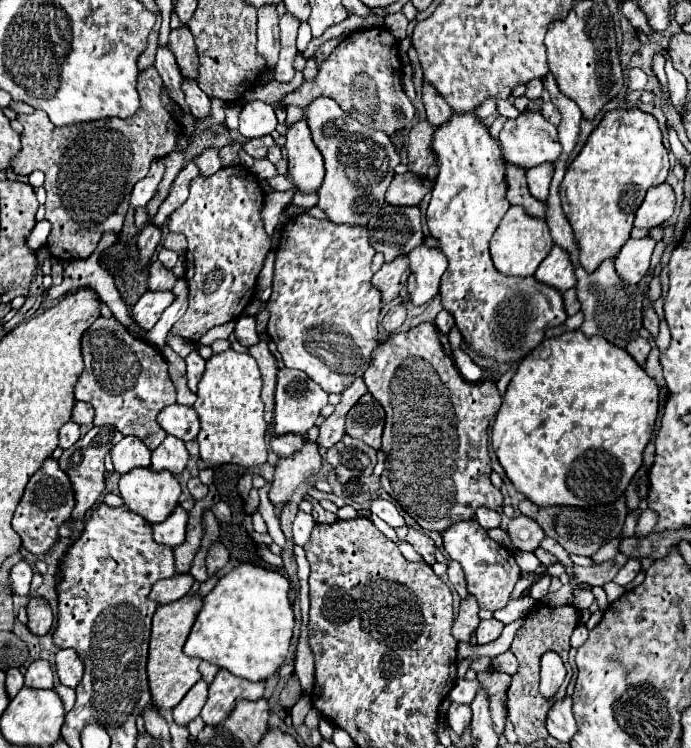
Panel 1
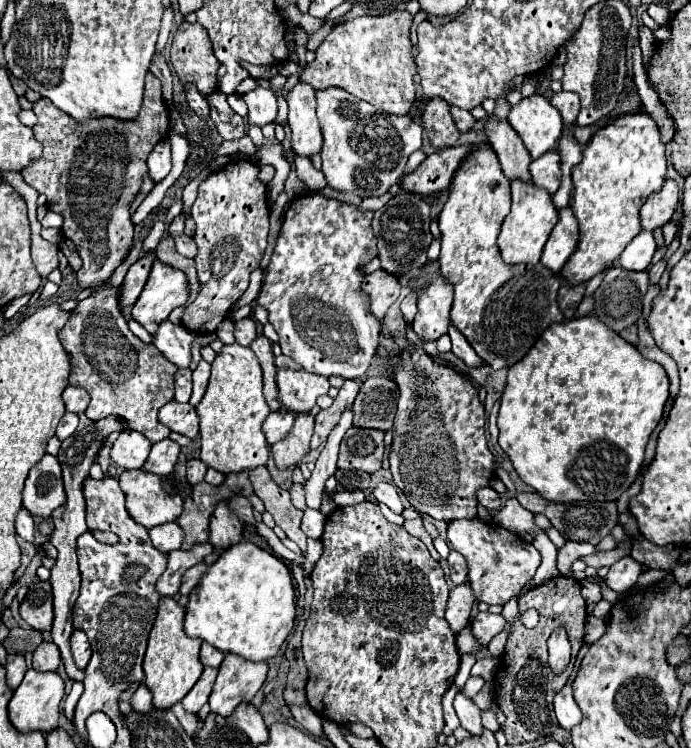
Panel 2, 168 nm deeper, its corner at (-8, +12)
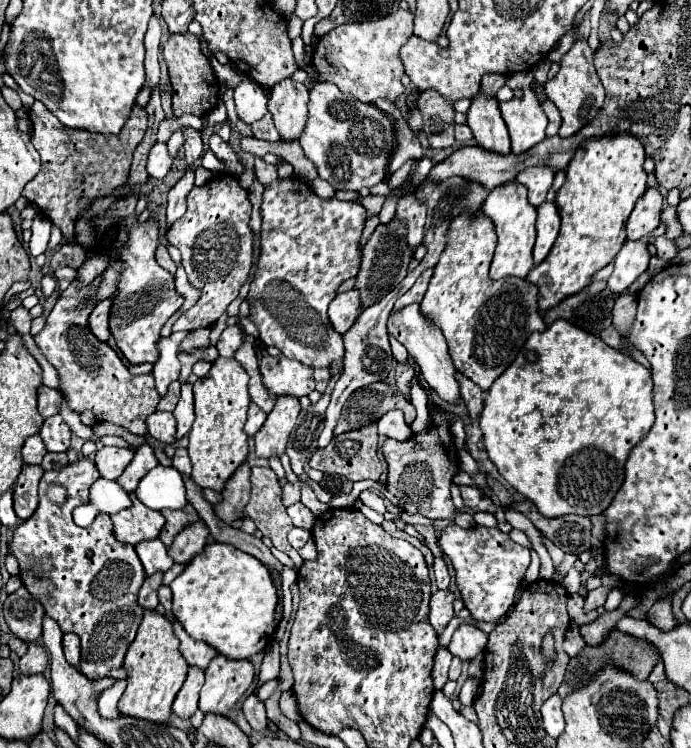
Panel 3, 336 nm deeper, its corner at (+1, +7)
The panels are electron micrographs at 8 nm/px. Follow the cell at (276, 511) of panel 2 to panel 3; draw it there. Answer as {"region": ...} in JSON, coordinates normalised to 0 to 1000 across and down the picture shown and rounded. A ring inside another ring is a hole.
{"region":[[[366,624],[363,626],[362,643],[365,654],[359,674],[353,678],[353,689],[362,691],[362,694],[370,699],[370,705],[379,710],[379,715],[388,718],[399,734],[411,737],[411,739],[434,758],[434,755],[440,753],[440,747],[437,747],[437,745],[431,742],[431,737],[423,734],[423,729],[417,729],[417,723],[414,723],[414,715],[417,715],[417,710],[420,710],[425,702],[423,702],[423,697],[420,697],[420,691],[417,691],[417,686],[414,686],[414,678],[411,678],[411,672],[408,672],[408,667],[405,667],[408,654],[405,654],[405,646],[402,646],[399,632],[397,632],[391,624]]]}

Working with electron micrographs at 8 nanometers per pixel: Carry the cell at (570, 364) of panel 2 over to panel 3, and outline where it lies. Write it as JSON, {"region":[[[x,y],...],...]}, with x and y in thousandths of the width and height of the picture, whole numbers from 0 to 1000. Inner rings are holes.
{"region":[[[808,426],[790,443],[770,445],[764,451],[764,456],[753,467],[750,477],[744,480],[744,485],[706,520],[703,536],[700,536],[700,549],[695,552],[695,574],[700,582],[700,595],[703,595],[703,606],[706,606],[709,616],[718,622],[721,632],[732,640],[732,646],[741,648],[750,659],[755,659],[764,670],[770,670],[787,691],[813,691],[822,686],[848,689],[848,691],[868,689],[886,672],[889,662],[894,659],[894,654],[903,643],[903,619],[906,619],[912,603],[938,582],[944,568],[946,568],[946,541],[944,541],[941,496],[932,488],[920,485],[912,475],[880,464],[868,451],[848,445],[816,426]]]}

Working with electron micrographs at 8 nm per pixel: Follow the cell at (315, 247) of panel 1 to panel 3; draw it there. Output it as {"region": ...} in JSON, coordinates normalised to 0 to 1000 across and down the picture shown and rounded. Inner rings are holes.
{"region":[[[417,237],[417,239],[399,239],[391,247],[382,250],[379,261],[379,317],[376,317],[376,349],[368,368],[368,376],[362,378],[359,389],[359,405],[362,405],[362,429],[376,443],[376,456],[385,464],[402,464],[411,477],[428,480],[452,493],[469,491],[498,475],[498,456],[495,448],[475,434],[475,405],[483,400],[486,386],[507,370],[515,370],[521,360],[521,333],[518,322],[527,306],[530,279],[512,269],[492,269],[463,266],[452,253],[446,253],[446,245]]]}

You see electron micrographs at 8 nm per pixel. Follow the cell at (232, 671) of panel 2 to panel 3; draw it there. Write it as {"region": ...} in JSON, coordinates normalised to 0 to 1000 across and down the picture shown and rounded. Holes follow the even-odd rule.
{"region":[[[315,876],[307,881],[307,886],[298,892],[298,913],[289,924],[289,951],[292,953],[313,953],[313,956],[327,956],[342,937],[362,921],[368,913],[368,892],[359,881],[330,881],[324,876]]]}

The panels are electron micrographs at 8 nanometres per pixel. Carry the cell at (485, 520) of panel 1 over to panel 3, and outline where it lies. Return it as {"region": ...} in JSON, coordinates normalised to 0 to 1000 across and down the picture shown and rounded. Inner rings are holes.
{"region":[[[666,648],[666,659],[669,659],[669,667],[671,667],[671,675],[674,678],[689,678],[698,667],[698,659],[689,654],[689,651],[680,651],[680,648]]]}

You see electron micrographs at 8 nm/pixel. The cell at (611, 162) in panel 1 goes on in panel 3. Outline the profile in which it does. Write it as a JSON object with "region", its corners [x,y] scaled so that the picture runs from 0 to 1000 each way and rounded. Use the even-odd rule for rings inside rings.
{"region":[[[874,183],[874,189],[845,189],[845,199],[839,199],[839,205],[834,205],[834,210],[825,215],[822,226],[819,226],[819,242],[816,247],[808,253],[805,258],[805,277],[813,293],[813,303],[808,311],[805,325],[799,328],[793,344],[776,354],[770,360],[770,365],[764,365],[764,376],[773,378],[779,384],[779,410],[781,416],[799,413],[805,410],[813,400],[839,392],[845,384],[851,384],[857,378],[857,370],[863,362],[868,362],[871,357],[877,357],[891,338],[897,336],[897,330],[906,322],[906,311],[903,311],[903,301],[906,293],[912,287],[912,282],[918,279],[918,271],[932,261],[935,255],[935,229],[932,229],[932,197],[926,194],[926,189],[920,189],[920,183]]]}

